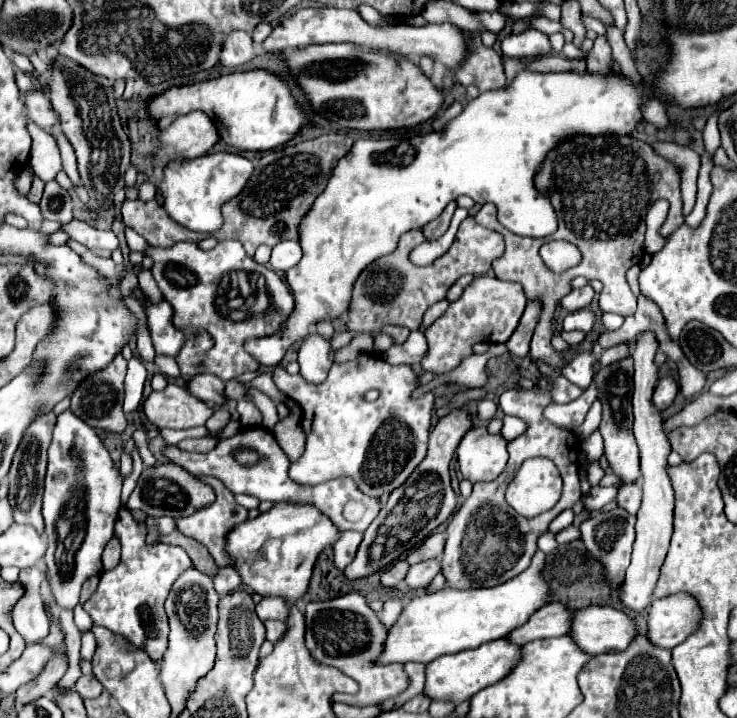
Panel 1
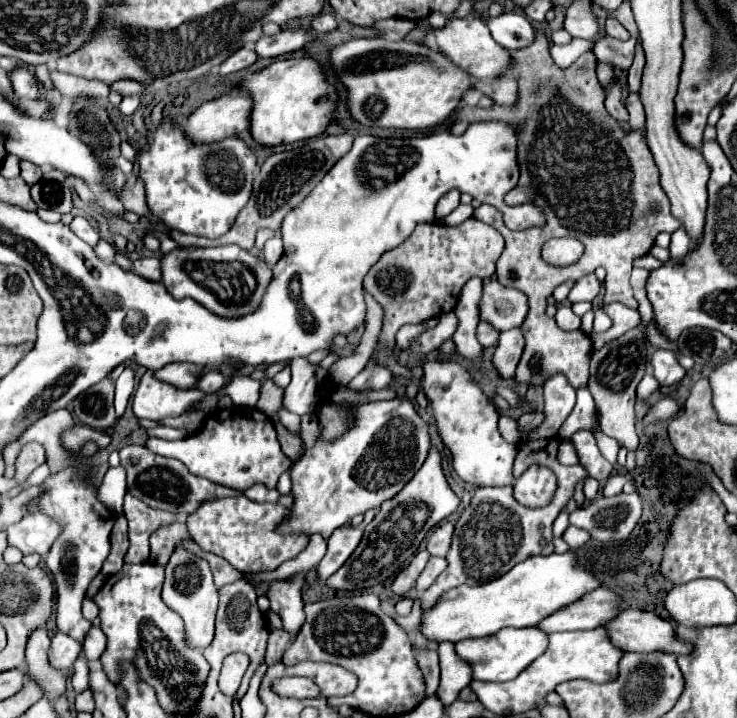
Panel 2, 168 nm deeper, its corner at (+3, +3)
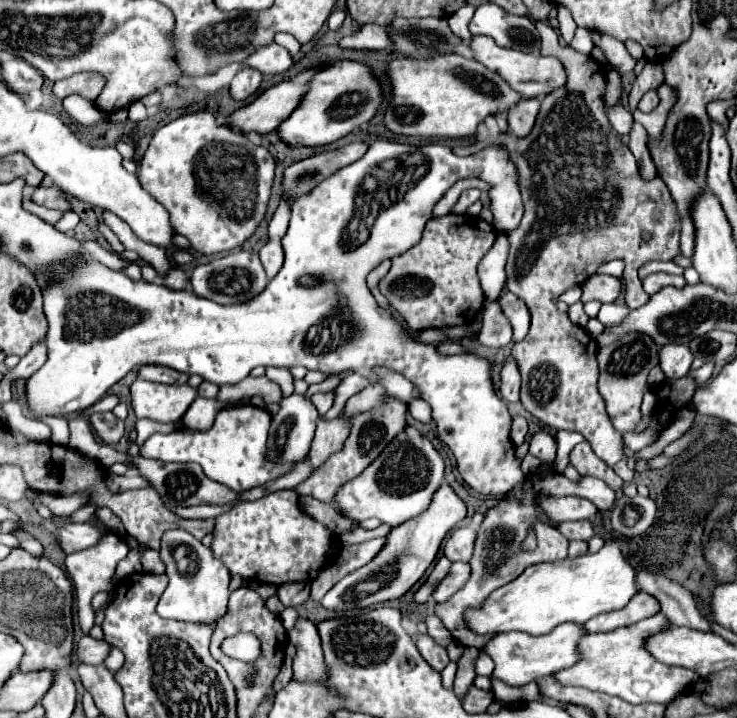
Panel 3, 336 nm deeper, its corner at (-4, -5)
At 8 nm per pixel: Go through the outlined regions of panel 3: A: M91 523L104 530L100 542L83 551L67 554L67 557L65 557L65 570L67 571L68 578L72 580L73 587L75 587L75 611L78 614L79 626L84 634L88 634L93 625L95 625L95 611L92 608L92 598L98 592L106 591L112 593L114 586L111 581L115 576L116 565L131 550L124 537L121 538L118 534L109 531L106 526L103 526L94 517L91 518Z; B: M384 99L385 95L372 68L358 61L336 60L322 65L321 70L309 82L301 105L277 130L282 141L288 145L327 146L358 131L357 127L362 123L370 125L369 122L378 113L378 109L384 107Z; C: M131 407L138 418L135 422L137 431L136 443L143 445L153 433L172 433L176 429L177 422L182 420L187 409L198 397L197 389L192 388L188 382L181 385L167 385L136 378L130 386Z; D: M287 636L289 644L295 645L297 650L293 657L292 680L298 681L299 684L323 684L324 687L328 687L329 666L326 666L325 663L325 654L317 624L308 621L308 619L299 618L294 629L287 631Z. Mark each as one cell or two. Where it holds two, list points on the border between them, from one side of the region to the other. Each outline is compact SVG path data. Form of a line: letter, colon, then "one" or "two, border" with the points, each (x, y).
A: one
B: one
C: two, border (138, 419), (146, 417), (160, 422), (176, 422)
D: one

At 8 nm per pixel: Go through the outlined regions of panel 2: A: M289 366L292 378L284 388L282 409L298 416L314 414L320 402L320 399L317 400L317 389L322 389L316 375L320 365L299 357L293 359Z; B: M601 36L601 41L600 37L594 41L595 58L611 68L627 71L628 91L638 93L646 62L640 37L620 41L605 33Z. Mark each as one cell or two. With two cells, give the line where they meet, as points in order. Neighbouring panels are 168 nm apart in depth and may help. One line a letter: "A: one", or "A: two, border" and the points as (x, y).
A: one
B: two, border (636, 38), (632, 62), (627, 70)

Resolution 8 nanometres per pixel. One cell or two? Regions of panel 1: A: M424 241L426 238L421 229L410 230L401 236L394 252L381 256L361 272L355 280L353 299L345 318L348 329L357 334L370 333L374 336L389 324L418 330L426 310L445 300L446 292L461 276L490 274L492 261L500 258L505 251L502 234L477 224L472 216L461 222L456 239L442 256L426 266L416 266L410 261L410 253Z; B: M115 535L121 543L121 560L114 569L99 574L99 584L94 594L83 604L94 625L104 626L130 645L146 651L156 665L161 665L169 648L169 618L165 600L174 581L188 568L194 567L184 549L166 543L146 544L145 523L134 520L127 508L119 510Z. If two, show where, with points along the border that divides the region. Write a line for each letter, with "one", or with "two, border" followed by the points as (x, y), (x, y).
A: one
B: one

